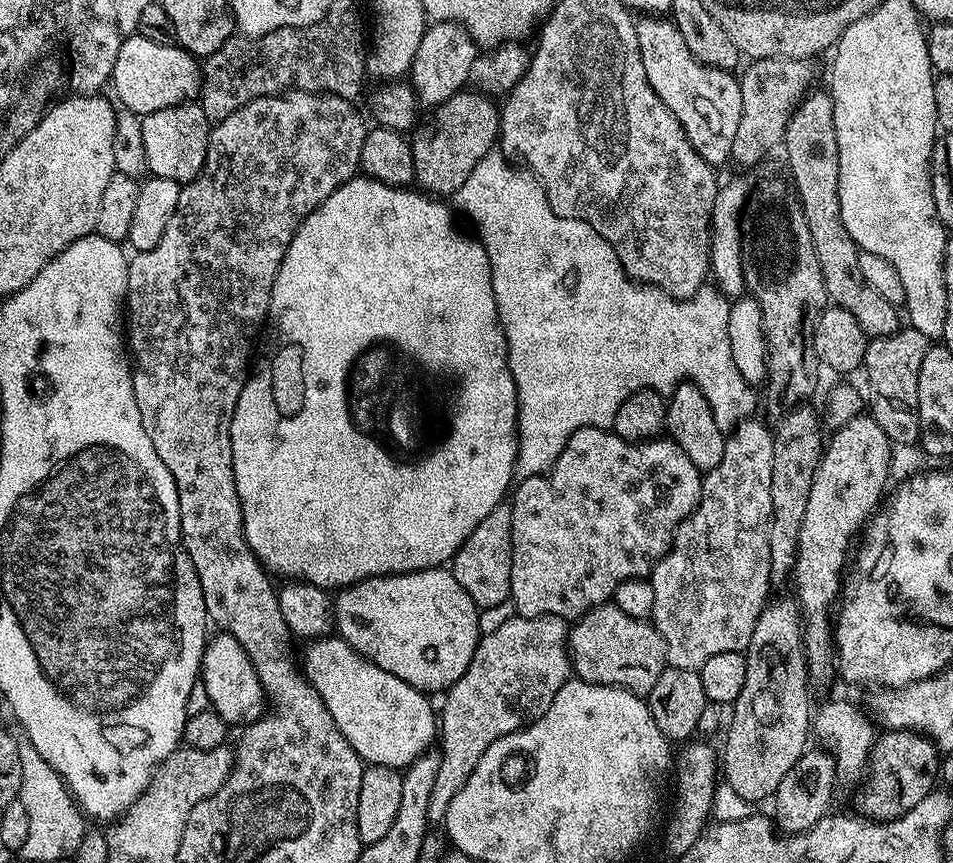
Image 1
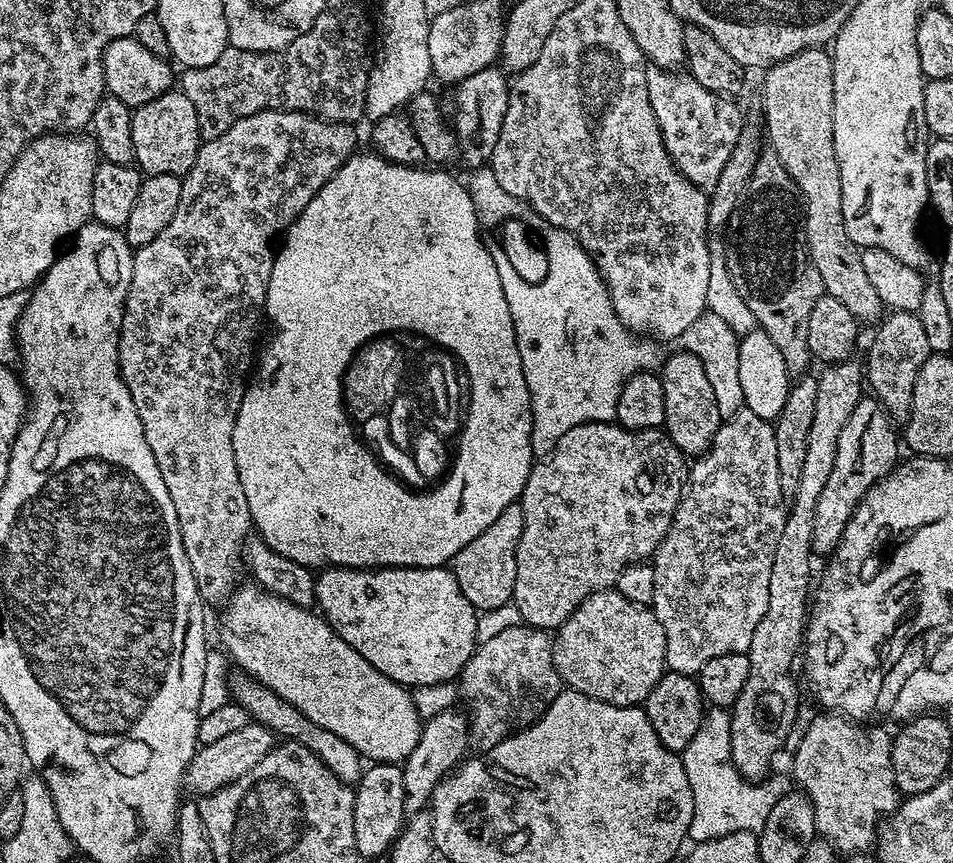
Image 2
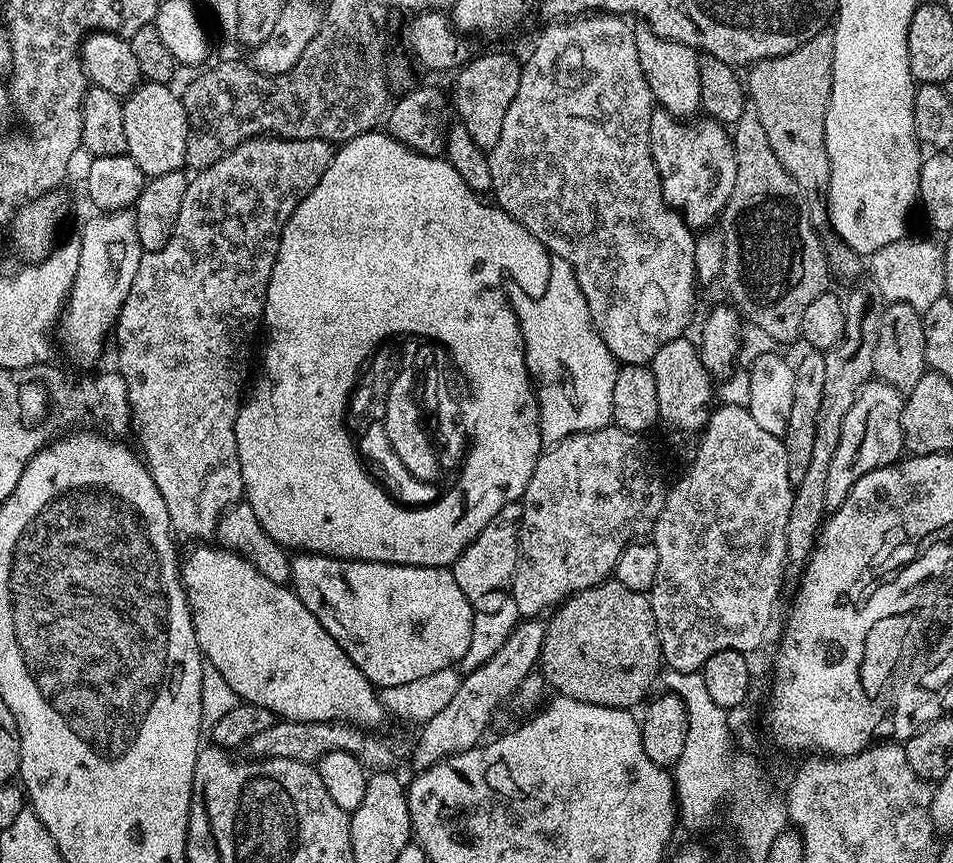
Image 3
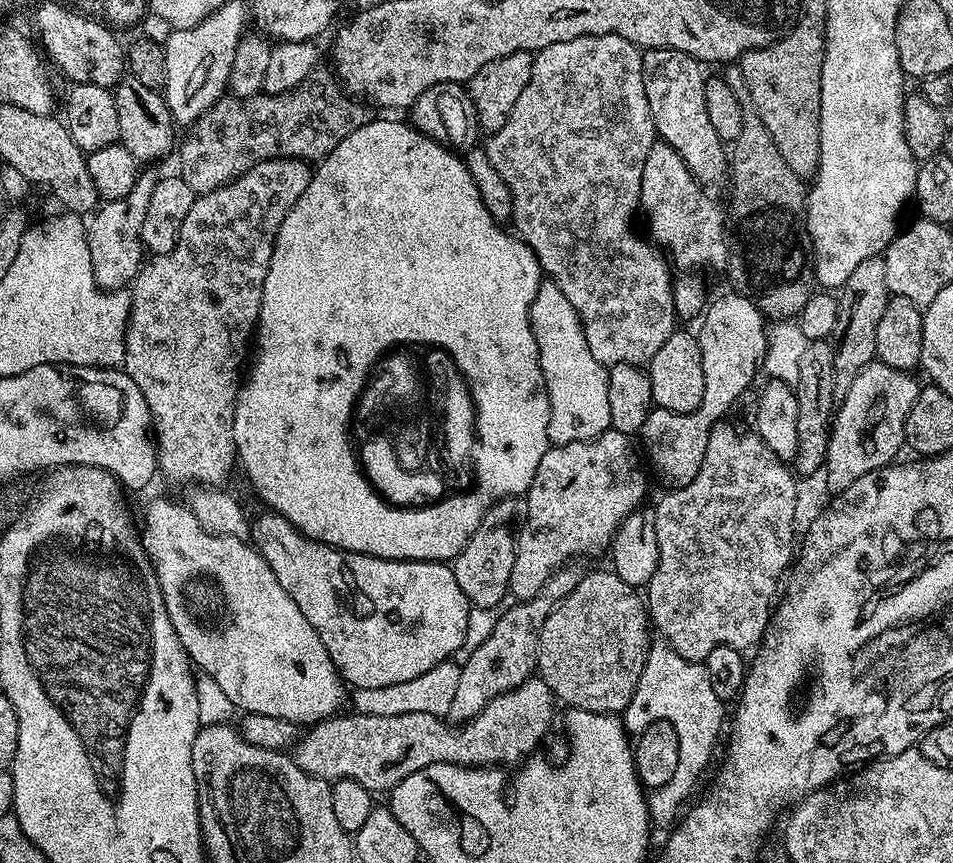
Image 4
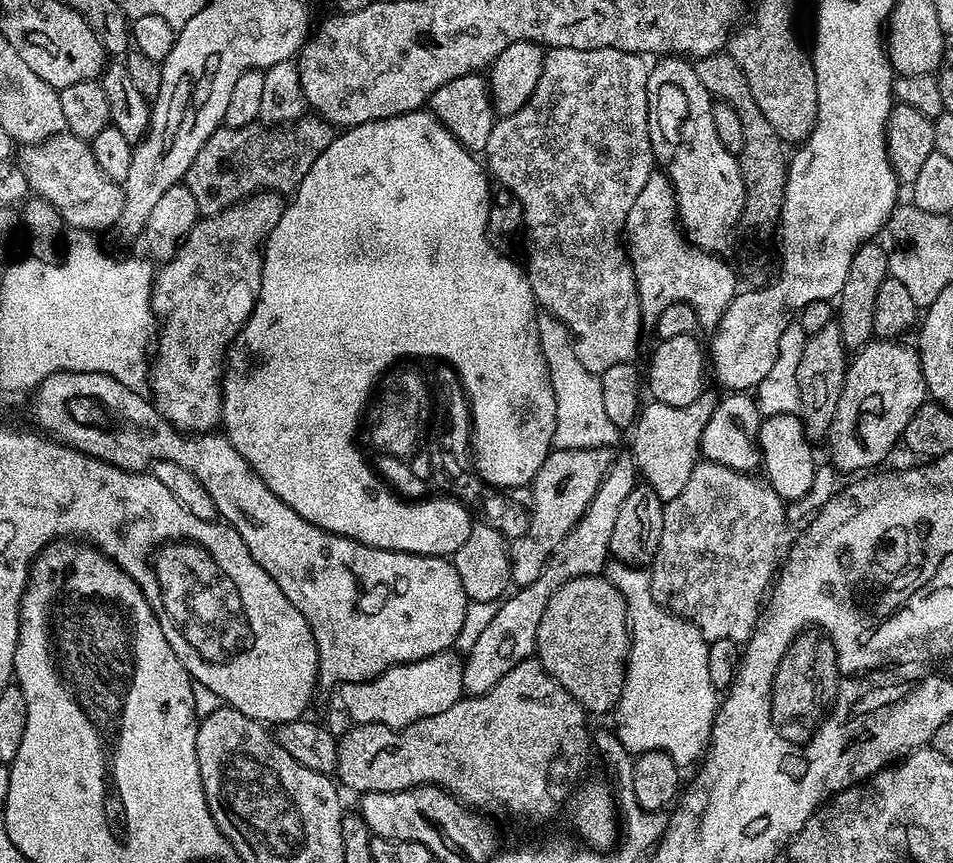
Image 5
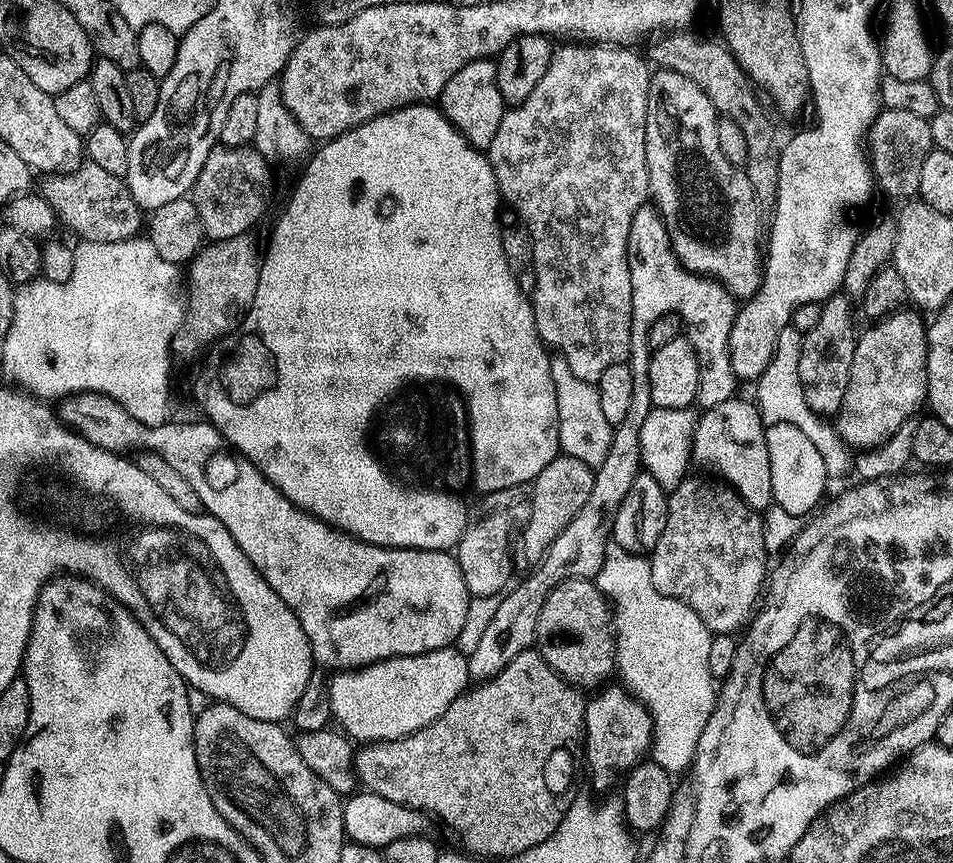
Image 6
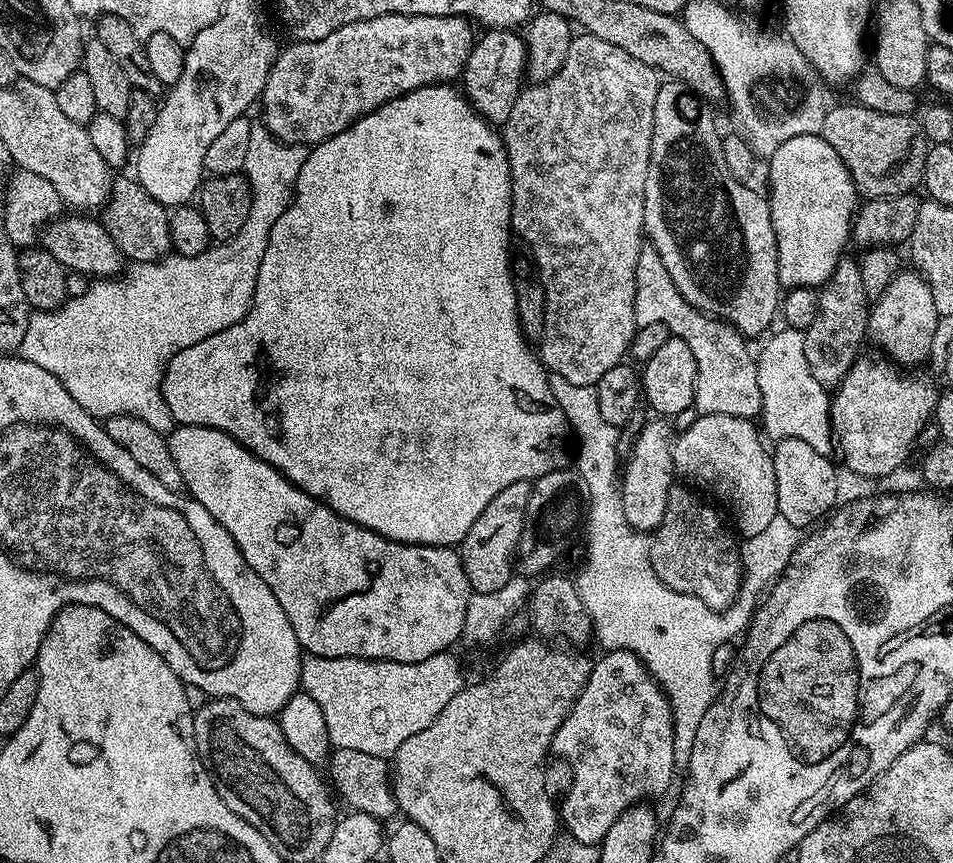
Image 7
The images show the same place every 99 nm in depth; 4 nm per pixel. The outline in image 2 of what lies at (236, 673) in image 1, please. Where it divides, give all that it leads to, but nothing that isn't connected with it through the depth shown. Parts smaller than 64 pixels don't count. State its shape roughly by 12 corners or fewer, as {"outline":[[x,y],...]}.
{"outline":[[233,675],[231,699],[255,723],[303,744],[344,784],[362,757],[251,676]]}

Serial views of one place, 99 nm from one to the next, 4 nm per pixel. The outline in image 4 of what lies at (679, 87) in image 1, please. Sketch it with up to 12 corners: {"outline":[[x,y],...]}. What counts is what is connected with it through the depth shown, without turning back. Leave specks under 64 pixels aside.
{"outline":[[669,144],[642,166],[647,235],[680,270],[724,270],[726,212]]}

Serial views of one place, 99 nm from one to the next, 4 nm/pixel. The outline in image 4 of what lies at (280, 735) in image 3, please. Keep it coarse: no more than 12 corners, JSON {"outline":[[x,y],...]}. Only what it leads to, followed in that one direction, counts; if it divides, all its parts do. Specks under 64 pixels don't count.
{"outline":[[539,675],[453,726],[337,714],[290,755],[373,794],[431,764],[519,765],[558,701]]}

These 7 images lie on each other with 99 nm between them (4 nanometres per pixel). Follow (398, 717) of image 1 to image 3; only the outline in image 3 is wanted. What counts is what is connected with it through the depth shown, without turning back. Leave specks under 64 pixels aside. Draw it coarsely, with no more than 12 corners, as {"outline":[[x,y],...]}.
{"outline":[[182,560],[200,655],[281,720],[375,729],[377,689],[291,587]]}

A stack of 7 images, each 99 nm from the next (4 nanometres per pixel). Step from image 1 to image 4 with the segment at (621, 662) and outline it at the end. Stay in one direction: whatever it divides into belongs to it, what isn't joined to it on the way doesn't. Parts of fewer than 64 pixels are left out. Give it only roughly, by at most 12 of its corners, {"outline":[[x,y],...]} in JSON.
{"outline":[[589,571],[546,618],[536,667],[568,708],[623,713],[645,601]]}

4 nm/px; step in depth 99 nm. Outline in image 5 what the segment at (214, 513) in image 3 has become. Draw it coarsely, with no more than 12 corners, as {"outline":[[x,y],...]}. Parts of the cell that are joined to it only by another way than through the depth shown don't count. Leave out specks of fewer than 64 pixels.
{"outline":[[275,192],[197,220],[152,282],[157,412],[224,418],[228,348],[256,305]]}

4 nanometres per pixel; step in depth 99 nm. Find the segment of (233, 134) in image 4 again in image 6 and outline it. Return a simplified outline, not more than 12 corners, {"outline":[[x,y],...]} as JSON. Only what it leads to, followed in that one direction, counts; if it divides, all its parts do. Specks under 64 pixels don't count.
{"outline":[[217,146],[190,199],[209,241],[245,235],[268,208],[255,147]]}

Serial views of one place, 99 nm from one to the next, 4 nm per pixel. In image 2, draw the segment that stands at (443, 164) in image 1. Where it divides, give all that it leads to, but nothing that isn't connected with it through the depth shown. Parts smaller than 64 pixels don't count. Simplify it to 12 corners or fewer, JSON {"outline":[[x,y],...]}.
{"outline":[[496,66],[455,85],[450,123],[469,169],[491,161],[509,77]]}

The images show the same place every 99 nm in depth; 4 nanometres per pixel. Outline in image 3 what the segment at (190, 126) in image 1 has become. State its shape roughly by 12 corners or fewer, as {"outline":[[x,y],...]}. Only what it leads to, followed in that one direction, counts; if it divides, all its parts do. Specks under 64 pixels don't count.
{"outline":[[167,84],[123,97],[145,178],[185,167],[188,115]]}

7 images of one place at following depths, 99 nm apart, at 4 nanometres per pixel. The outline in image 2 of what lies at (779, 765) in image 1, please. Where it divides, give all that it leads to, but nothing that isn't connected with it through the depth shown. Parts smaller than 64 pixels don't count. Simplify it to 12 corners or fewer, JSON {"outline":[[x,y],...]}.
{"outline":[[849,358],[816,376],[770,603],[731,706],[732,761],[769,775],[796,724],[792,663],[810,611],[818,497],[866,392]]}

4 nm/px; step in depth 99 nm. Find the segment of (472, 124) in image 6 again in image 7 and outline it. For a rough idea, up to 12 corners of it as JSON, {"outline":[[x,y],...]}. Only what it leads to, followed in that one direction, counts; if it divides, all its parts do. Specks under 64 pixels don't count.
{"outline":[[485,31],[462,73],[462,91],[502,126],[526,84],[519,31]]}

